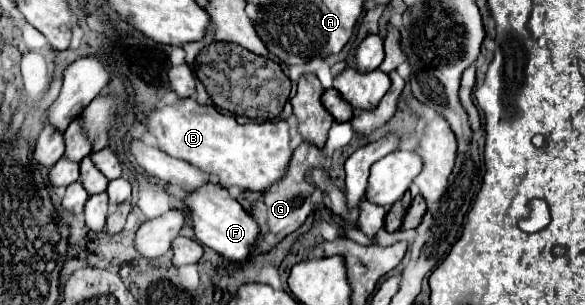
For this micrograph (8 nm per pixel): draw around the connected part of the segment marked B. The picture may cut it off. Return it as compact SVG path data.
M172 66L168 78L172 90L186 100L176 106L156 108L148 114L148 130L156 136L162 152L192 162L200 170L216 176L224 188L240 186L242 190L266 192L282 180L292 156L288 124L284 120L238 124L234 116L222 114L214 106L198 104L196 98L190 98L196 92L196 78L190 66Z

